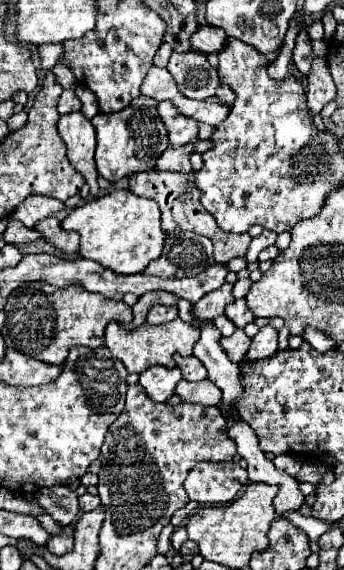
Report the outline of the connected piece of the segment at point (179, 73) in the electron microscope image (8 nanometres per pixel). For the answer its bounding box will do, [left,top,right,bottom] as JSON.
[168,53,218,101]

